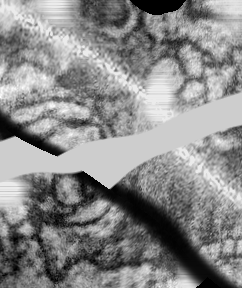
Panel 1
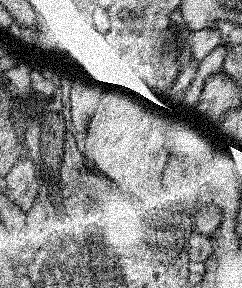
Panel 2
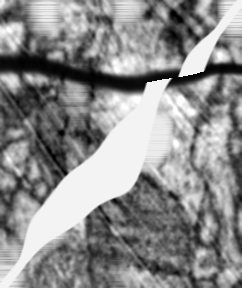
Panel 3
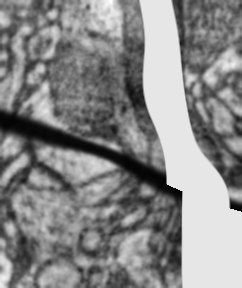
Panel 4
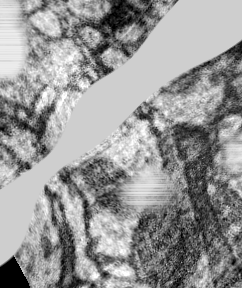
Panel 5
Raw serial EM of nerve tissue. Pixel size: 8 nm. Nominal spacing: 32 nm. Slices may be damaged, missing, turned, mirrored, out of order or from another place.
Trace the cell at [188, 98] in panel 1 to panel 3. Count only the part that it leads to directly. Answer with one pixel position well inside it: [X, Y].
[35, 175]

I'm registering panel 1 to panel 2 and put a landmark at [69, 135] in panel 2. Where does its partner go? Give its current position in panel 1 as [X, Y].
[99, 103]

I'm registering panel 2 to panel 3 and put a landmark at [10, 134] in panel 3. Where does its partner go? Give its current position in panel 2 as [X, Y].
[14, 151]

